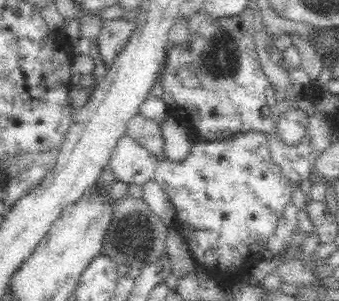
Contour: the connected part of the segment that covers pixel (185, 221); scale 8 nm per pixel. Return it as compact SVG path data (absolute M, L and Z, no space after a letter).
M127 131L118 138L111 153L109 164L120 182L142 184L148 179L155 179L170 205L174 208L174 227L190 247L196 263L209 267L212 277L220 283L228 283L230 269L248 267L258 261L256 255L262 251L264 243L270 239L276 223L283 215L286 205L292 201L295 183L290 181L279 165L272 160L268 145L269 137L262 133L246 133L223 140L193 142L190 155L184 161L158 162L144 147L138 145Z

